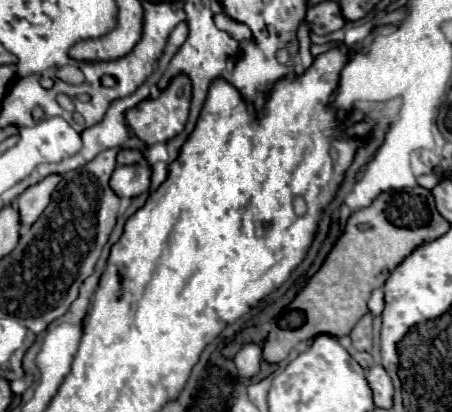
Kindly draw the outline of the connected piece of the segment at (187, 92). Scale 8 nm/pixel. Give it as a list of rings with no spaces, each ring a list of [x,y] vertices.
[[[178,74],[178,76],[172,78],[168,88],[162,90],[162,94],[158,98],[142,100],[138,106],[130,108],[126,112],[126,122],[128,122],[130,130],[140,140],[144,140],[148,146],[152,146],[156,142],[166,142],[166,140],[174,138],[176,134],[180,134],[184,130],[184,124],[188,120],[190,100],[192,100],[192,82],[190,82],[190,78],[186,74]]]

